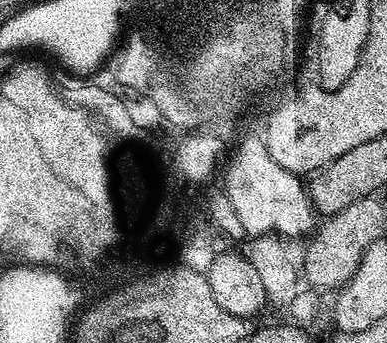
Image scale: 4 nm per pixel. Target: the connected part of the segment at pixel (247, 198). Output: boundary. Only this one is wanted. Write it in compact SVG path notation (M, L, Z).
M262 136L245 138L239 145L239 154L227 169L225 192L231 200L230 212L235 212L234 220L241 222L247 235L278 233L286 239L306 238L316 228L317 214L308 186L299 181L302 180L296 174L285 171L285 167L269 155Z

